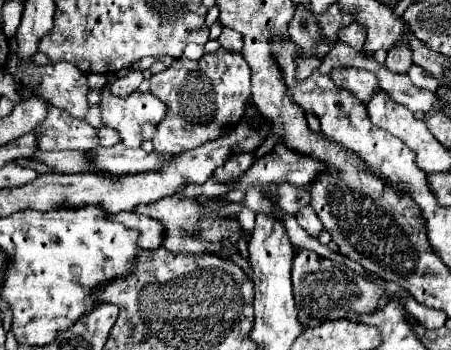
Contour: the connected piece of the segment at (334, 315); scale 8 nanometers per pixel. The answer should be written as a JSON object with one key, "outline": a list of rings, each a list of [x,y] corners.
{"outline":[[[301,249],[293,259],[293,295],[299,311],[299,323],[305,329],[311,329],[321,325],[323,321],[343,319],[349,313],[367,315],[377,311],[381,301],[385,299],[385,289],[383,285],[379,285],[379,281],[357,275],[347,265]]]}

